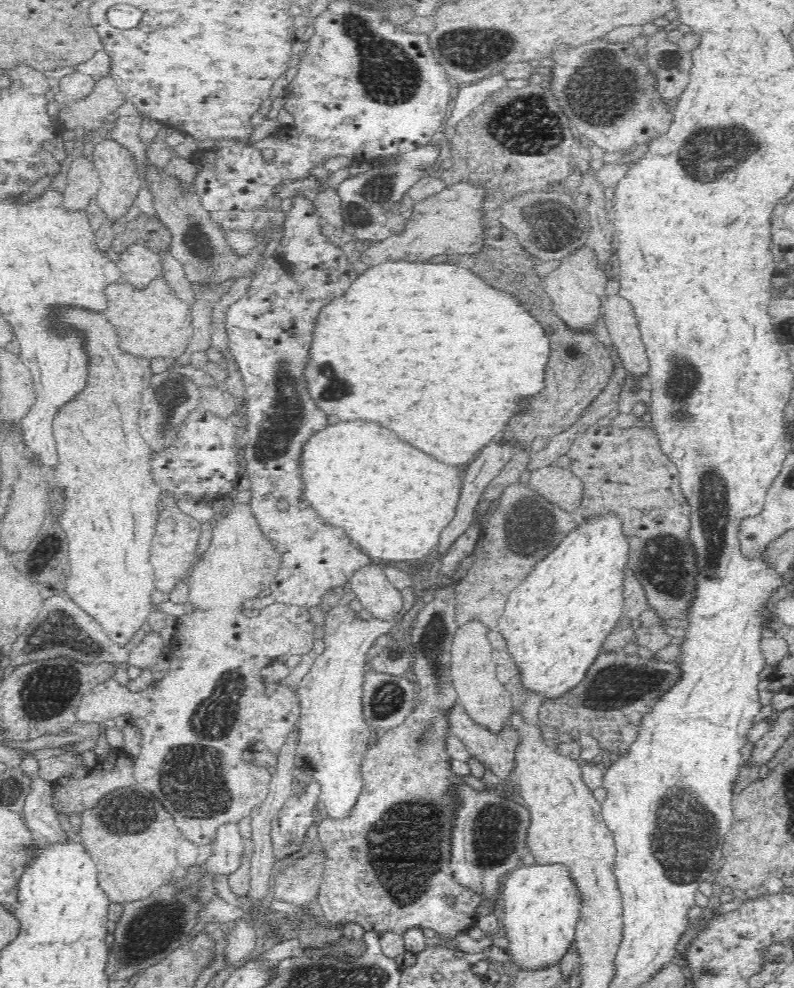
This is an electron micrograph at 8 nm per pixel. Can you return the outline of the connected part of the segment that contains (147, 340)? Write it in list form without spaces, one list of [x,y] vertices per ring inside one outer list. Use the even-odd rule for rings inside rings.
[[[139,242],[132,244],[132,264],[130,252],[126,258],[126,268],[132,272],[132,278],[153,278],[152,280],[128,280],[128,284],[106,284],[102,294],[106,296],[106,320],[114,328],[114,333],[120,336],[118,348],[132,355],[151,359],[156,354],[174,356],[180,354],[192,329],[190,314],[186,303],[179,300],[175,293],[162,278],[160,258],[152,248]],[[152,316],[152,318],[150,318]],[[148,354],[148,356],[146,356]]]

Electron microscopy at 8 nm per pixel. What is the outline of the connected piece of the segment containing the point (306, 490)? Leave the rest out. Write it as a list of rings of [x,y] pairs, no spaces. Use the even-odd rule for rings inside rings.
[[[338,420],[314,430],[300,444],[297,464],[304,502],[330,524],[344,528],[353,544],[366,554],[397,563],[428,554],[440,530],[454,514],[461,485],[456,468],[452,470],[450,464],[438,462],[410,444],[400,442],[394,432],[368,420]]]

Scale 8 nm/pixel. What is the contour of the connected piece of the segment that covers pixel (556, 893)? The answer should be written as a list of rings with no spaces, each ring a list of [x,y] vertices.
[[[536,859],[526,864],[515,864],[507,870],[501,880],[500,898],[504,902],[502,908],[502,924],[512,948],[512,961],[521,965],[546,964],[558,965],[574,938],[575,924],[580,912],[580,890],[568,868],[568,864],[560,859]]]

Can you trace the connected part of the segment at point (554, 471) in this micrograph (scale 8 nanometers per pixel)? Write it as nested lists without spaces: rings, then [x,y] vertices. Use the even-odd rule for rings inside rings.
[[[538,466],[530,472],[527,487],[534,493],[540,494],[550,504],[576,514],[582,503],[582,484],[568,469],[552,466]]]

